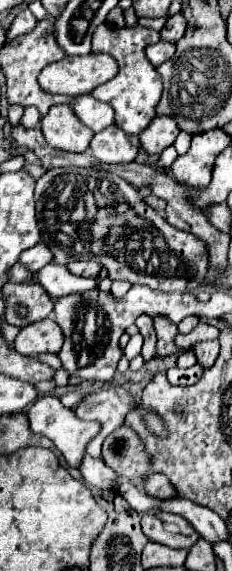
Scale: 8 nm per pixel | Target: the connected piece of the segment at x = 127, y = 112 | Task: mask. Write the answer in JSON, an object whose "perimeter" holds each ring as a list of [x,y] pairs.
{"perimeter":[[[106,23],[96,29],[94,39],[92,39],[92,51],[108,53],[120,65],[118,75],[114,79],[110,79],[108,83],[96,87],[92,91],[92,95],[114,107],[116,125],[130,135],[140,135],[148,127],[148,123],[156,115],[156,105],[158,105],[160,95],[162,95],[162,77],[156,71],[156,67],[150,65],[150,61],[146,59],[146,53],[144,53],[146,45],[158,43],[158,41],[160,41],[160,35],[154,29],[140,27],[140,25],[116,29],[116,27],[110,27]]]}

